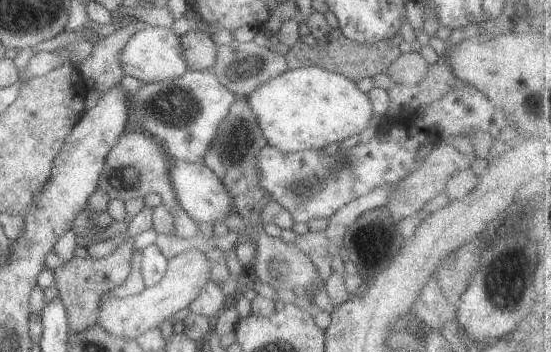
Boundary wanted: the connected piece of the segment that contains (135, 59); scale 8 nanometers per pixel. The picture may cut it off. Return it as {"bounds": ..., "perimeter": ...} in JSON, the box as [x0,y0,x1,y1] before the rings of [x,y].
{"bounds":[118,26,186,84],"perimeter":[[[144,26],[130,36],[118,54],[123,75],[130,75],[144,84],[180,77],[186,70],[179,39],[170,28]]]}

